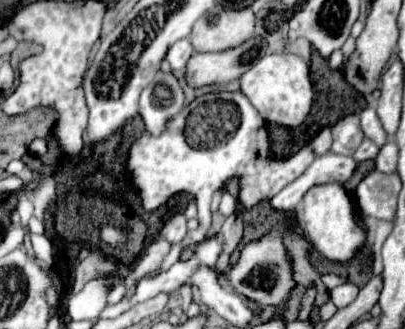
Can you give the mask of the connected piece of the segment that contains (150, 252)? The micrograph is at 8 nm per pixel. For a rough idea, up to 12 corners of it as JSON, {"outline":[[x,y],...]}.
{"outline":[[155,236],[145,254],[117,288],[109,302],[121,300],[141,276],[155,272],[171,244]]}

